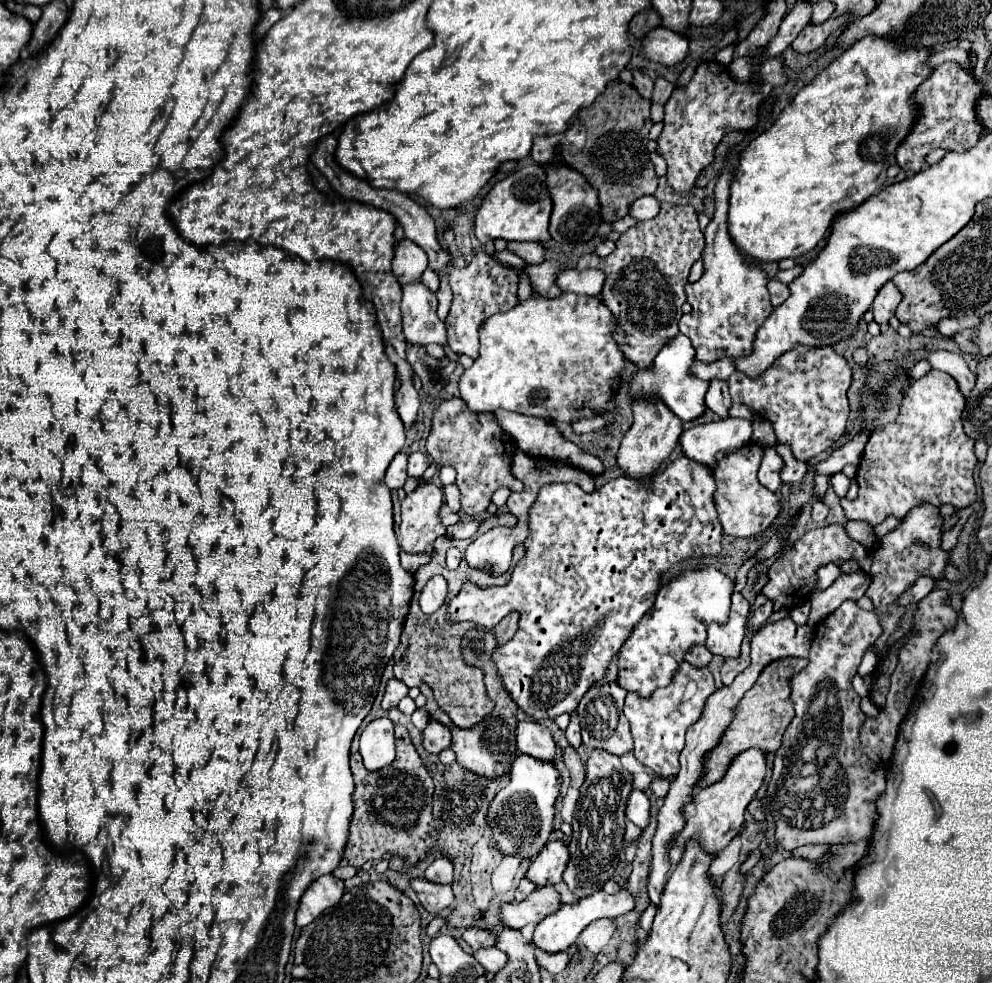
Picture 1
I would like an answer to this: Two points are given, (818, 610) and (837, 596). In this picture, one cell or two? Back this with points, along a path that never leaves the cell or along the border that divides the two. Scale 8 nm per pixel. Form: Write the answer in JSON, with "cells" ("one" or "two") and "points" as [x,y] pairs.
{"cells":"one","points":[[833,593]]}

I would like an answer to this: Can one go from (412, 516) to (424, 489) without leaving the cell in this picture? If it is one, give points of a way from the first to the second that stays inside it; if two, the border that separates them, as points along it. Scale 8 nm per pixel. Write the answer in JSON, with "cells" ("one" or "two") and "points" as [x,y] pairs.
{"cells":"one","points":[[420,503]]}

